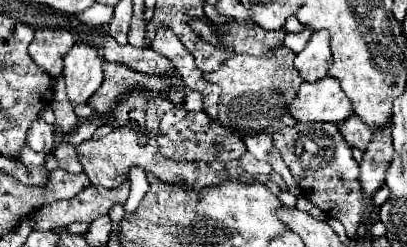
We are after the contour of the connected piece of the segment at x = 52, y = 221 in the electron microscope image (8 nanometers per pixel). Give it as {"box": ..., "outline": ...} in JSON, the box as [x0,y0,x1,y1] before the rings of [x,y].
{"box":[32,179,130,231],"outline":[[[128,179],[116,189],[90,185],[88,189],[80,191],[76,197],[68,201],[56,201],[56,203],[40,207],[32,215],[32,231],[54,231],[58,227],[64,227],[76,221],[92,223],[100,215],[106,215],[112,205],[126,203],[128,193],[130,193]]]}

